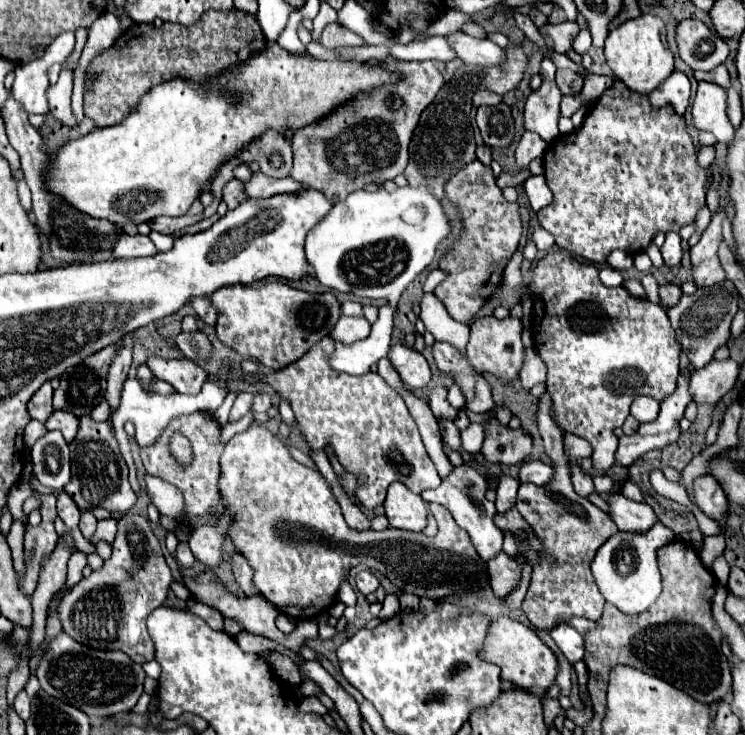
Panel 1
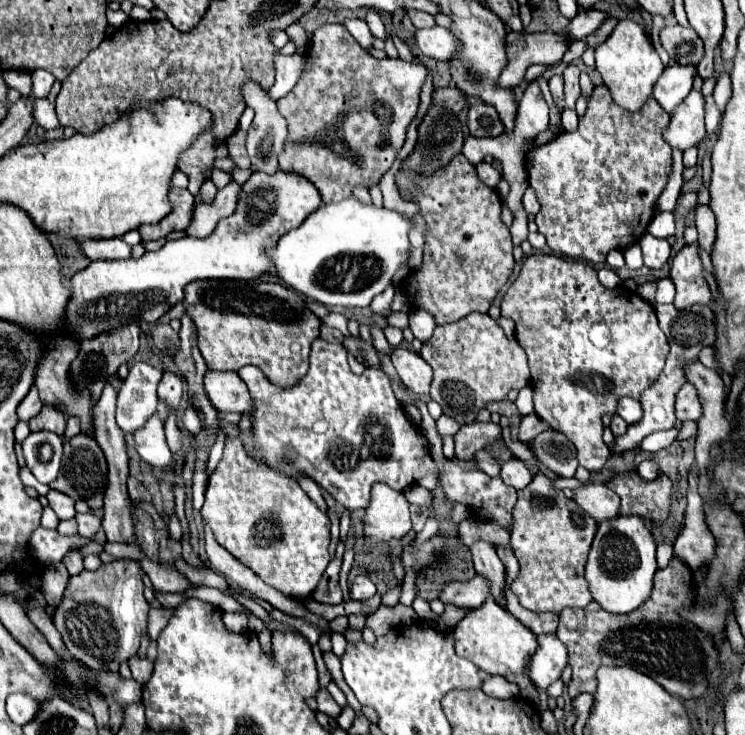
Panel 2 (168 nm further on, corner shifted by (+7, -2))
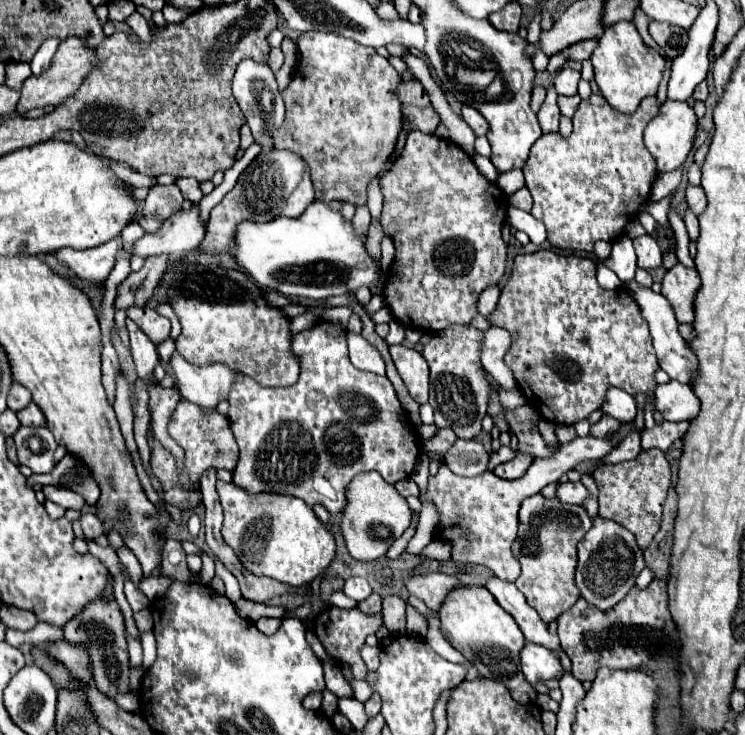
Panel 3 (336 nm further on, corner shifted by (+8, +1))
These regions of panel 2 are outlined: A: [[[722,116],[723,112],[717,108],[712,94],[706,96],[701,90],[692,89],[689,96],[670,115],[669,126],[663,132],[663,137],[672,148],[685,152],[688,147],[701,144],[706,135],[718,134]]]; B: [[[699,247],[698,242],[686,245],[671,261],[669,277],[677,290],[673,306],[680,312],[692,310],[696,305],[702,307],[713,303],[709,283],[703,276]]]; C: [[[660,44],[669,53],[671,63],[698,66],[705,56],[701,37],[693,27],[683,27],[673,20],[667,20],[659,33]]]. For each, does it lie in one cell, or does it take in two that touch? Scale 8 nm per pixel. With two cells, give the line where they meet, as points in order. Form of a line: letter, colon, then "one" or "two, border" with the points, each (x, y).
A: two, border (706, 96), (704, 98), (704, 130), (706, 134)
B: one
C: one

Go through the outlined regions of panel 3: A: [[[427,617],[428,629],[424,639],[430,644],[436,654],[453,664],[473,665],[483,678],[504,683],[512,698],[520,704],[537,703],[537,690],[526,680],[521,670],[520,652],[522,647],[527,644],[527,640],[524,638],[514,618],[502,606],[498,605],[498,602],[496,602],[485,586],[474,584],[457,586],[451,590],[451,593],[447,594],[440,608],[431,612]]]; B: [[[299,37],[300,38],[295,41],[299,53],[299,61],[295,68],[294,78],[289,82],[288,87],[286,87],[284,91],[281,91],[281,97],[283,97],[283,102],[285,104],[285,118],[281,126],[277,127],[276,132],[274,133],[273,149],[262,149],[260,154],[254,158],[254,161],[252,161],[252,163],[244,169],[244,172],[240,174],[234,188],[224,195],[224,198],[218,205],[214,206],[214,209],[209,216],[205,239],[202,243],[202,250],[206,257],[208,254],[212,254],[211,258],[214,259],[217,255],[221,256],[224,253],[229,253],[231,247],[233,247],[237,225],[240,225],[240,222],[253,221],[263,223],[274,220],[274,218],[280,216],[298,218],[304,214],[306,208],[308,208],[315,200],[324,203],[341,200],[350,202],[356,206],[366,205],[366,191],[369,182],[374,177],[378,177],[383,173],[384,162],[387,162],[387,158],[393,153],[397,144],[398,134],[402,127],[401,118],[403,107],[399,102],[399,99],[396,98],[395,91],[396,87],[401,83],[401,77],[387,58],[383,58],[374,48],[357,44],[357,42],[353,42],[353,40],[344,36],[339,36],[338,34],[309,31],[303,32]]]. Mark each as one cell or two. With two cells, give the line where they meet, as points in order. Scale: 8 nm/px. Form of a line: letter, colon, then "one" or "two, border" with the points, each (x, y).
A: two, border (437, 611), (439, 629), (442, 635), (463, 656), (466, 663)
B: two, border (273, 148), (290, 150), (297, 153), (304, 160), (310, 174), (315, 199)

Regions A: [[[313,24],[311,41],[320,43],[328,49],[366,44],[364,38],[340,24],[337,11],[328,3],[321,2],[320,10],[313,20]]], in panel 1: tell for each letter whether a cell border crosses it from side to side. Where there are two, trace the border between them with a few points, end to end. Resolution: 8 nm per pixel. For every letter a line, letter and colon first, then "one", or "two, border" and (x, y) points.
A: two, border (339, 24), (331, 22), (321, 32), (320, 42)

